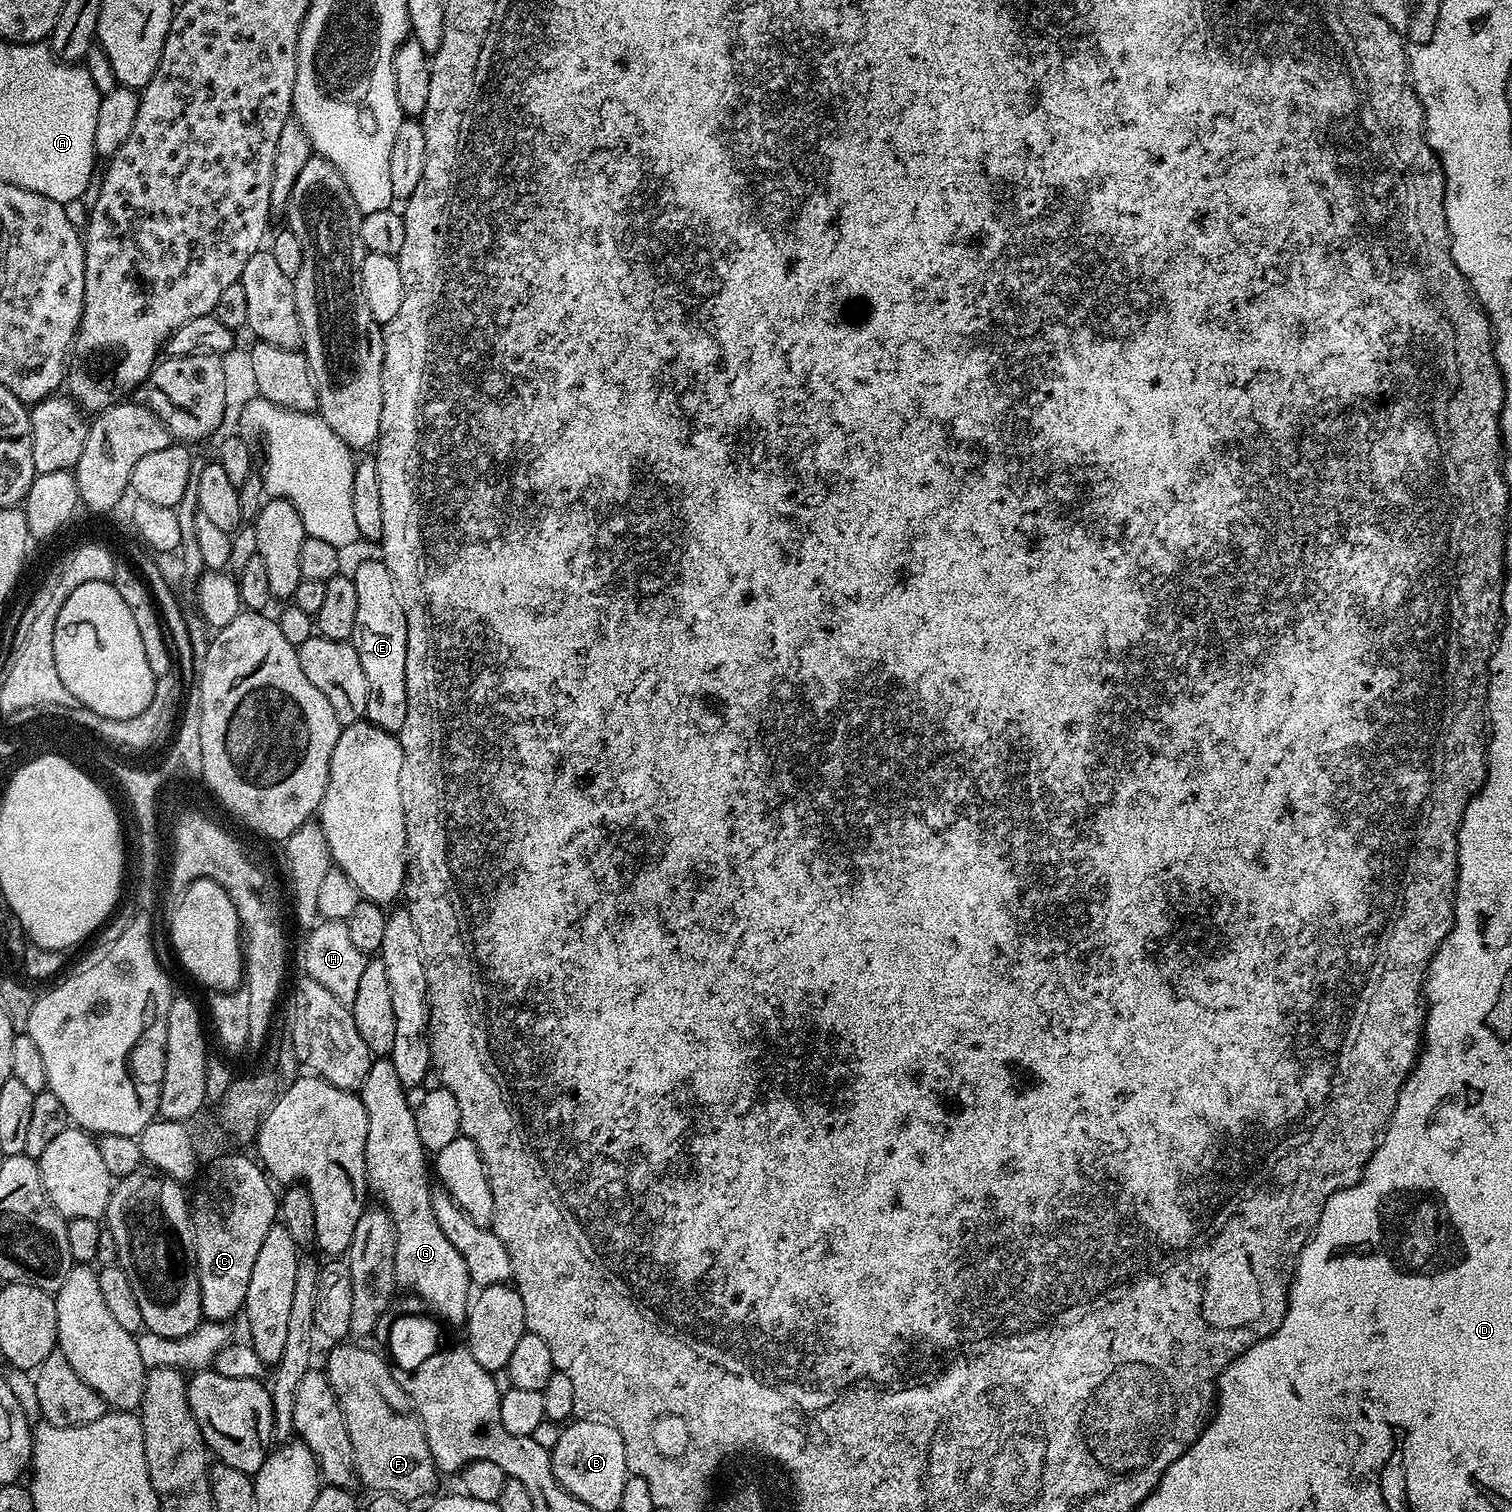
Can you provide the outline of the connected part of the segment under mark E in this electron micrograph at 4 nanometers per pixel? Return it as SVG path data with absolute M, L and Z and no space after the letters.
M383 559L364 560L351 573L354 590L358 590L358 615L354 617L354 630L350 643L358 650L366 682L370 686L370 698L366 702L367 721L382 730L399 733L406 722L406 650L408 631L404 604L396 589L394 578Z

